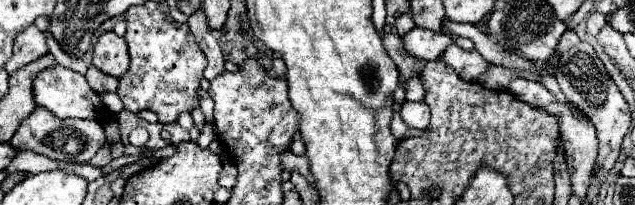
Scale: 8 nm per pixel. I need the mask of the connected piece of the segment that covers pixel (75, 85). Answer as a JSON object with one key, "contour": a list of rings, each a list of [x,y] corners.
{"contour":[[[61,64],[45,68],[43,72],[39,72],[39,76],[35,76],[33,80],[33,94],[35,94],[35,102],[43,108],[47,108],[49,112],[53,112],[57,118],[95,118],[95,120],[109,120],[111,114],[103,108],[103,102],[99,98],[97,92],[93,92],[85,80],[85,76],[81,76],[75,70],[69,70]]]}

